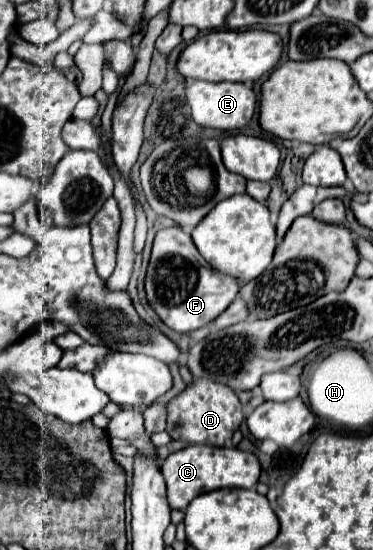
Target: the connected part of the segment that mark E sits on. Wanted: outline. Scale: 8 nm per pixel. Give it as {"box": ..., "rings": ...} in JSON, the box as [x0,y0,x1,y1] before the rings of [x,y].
{"box":[188,81,256,131],"rings":[[[192,81],[188,85],[188,103],[192,107],[192,119],[202,127],[232,131],[246,127],[256,113],[256,93],[244,83],[210,83],[210,81]]]}

